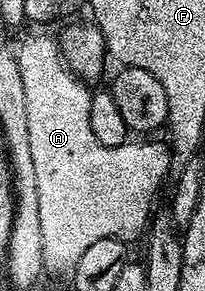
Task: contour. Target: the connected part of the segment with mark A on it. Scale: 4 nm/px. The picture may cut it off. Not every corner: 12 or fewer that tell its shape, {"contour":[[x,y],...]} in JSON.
{"contour":[[52,37],[18,46],[48,274],[144,236],[171,146],[103,147]]}

